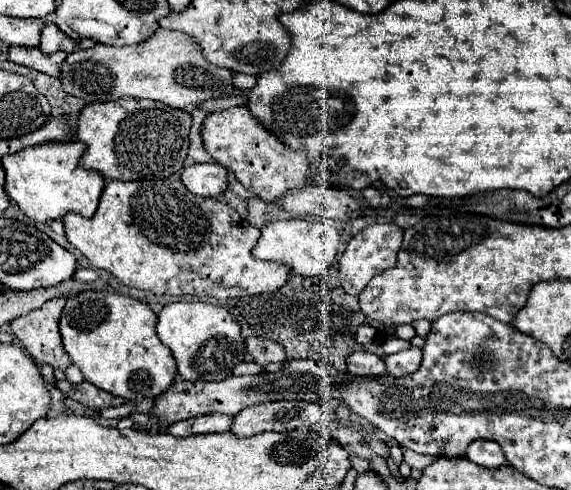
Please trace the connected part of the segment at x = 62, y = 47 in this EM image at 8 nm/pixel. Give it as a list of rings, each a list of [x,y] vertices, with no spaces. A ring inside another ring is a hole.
[[[46,21],[44,25],[44,35],[40,39],[40,51],[44,53],[54,53],[54,51],[66,51],[72,53],[78,49],[78,41],[74,41],[72,37],[68,37],[66,33],[62,33],[52,21]]]

